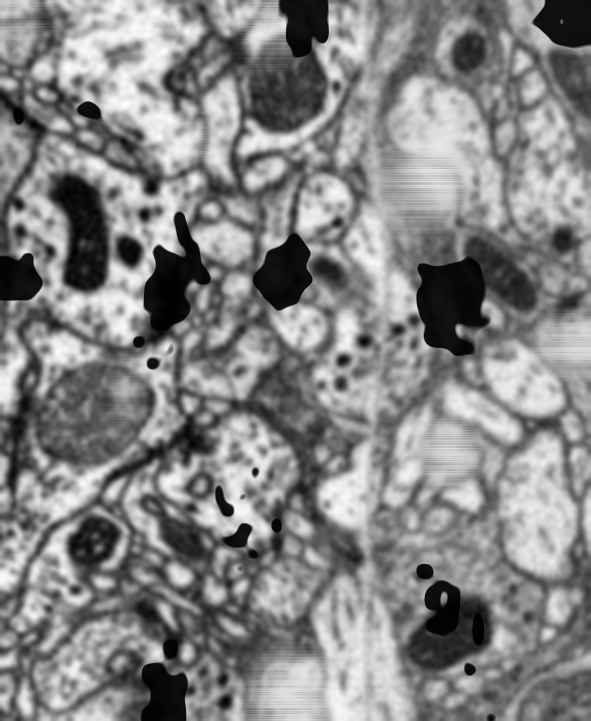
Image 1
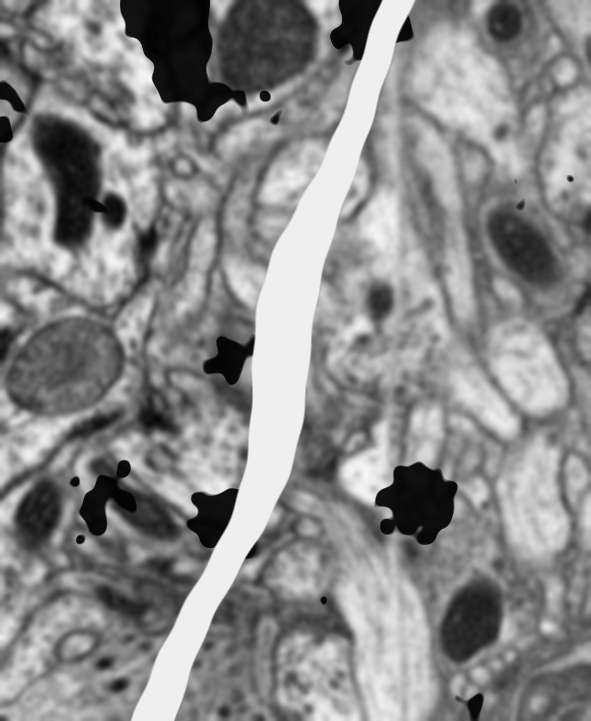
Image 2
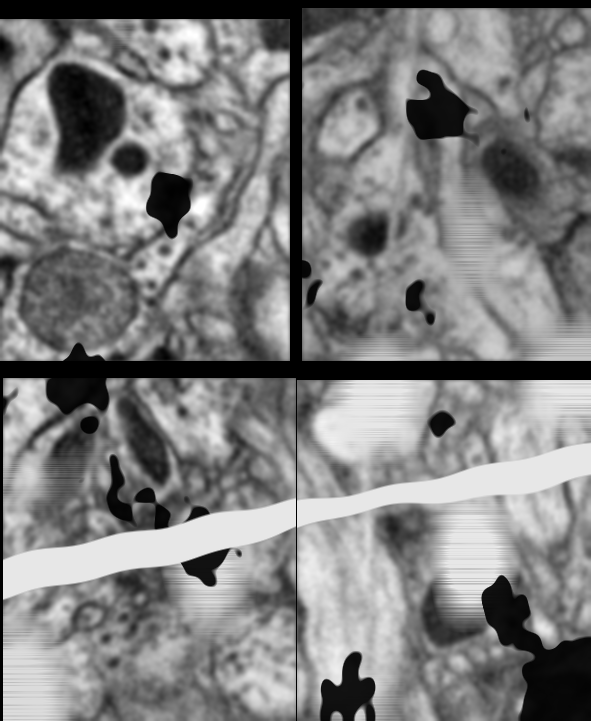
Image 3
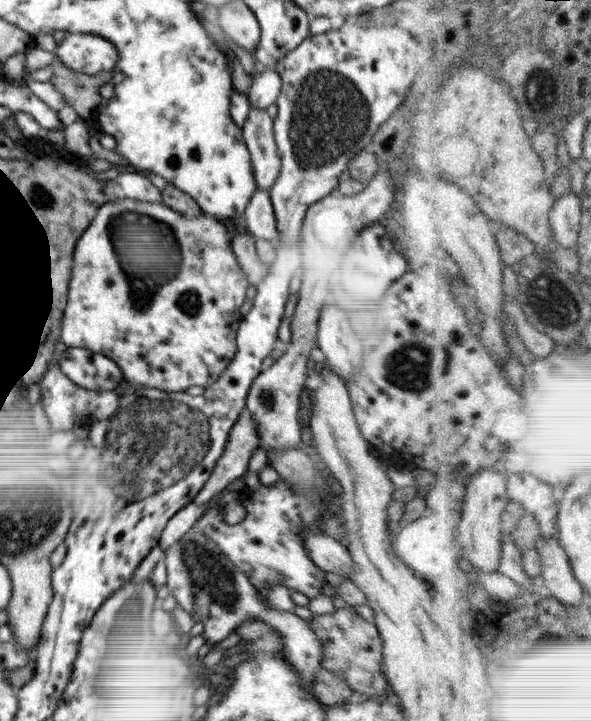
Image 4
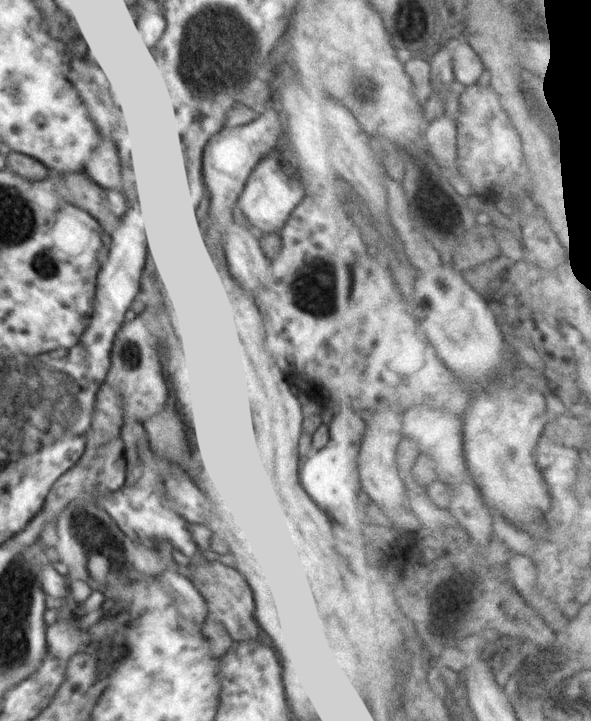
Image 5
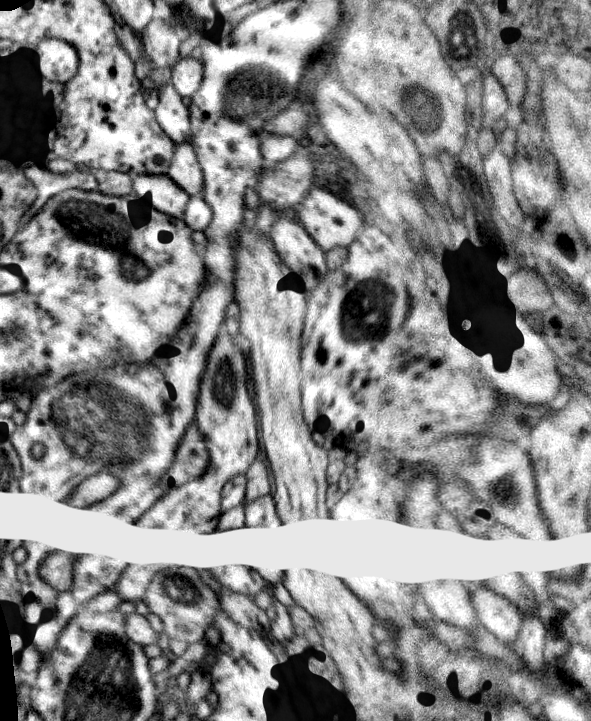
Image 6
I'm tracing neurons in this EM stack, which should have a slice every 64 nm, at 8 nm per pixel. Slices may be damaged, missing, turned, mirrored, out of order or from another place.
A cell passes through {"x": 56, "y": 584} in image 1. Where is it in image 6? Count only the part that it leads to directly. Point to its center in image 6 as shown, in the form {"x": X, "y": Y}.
{"x": 95, "y": 690}

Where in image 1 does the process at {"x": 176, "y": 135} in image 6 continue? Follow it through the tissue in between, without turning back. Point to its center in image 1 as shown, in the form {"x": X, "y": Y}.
{"x": 223, "y": 105}

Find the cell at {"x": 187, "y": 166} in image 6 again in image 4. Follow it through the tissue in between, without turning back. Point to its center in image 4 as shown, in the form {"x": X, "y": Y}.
{"x": 260, "y": 220}

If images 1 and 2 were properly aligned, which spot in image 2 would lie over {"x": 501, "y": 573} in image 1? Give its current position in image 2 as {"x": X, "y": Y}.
{"x": 503, "y": 569}

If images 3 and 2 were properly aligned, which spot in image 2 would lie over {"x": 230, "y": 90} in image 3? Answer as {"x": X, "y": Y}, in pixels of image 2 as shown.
{"x": 186, "y": 134}

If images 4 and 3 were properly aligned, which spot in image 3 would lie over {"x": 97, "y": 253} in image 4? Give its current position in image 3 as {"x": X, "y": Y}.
{"x": 36, "y": 103}

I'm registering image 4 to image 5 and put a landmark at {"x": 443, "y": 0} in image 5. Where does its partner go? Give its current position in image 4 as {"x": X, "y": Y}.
{"x": 574, "y": 69}

